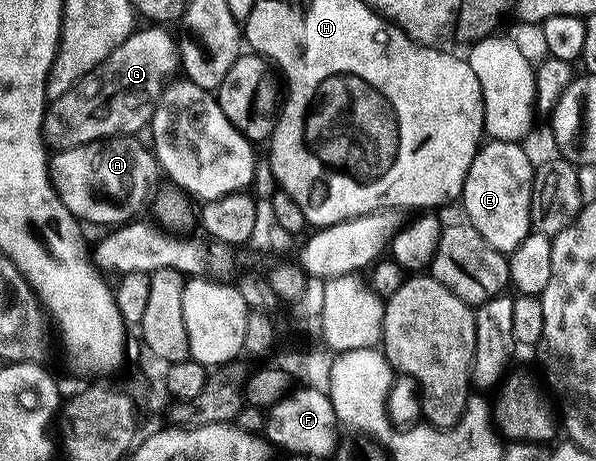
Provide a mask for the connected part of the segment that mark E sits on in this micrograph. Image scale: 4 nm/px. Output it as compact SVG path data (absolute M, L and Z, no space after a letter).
M491 140L484 143L473 158L469 166L469 174L463 183L461 205L463 204L463 212L467 215L464 216L466 223L472 224L477 234L481 234L485 242L489 242L489 246L493 246L498 252L504 254L517 250L517 246L521 246L521 242L533 231L531 227L531 183L535 177L536 165L531 164L523 147L522 143L514 144L504 140Z

